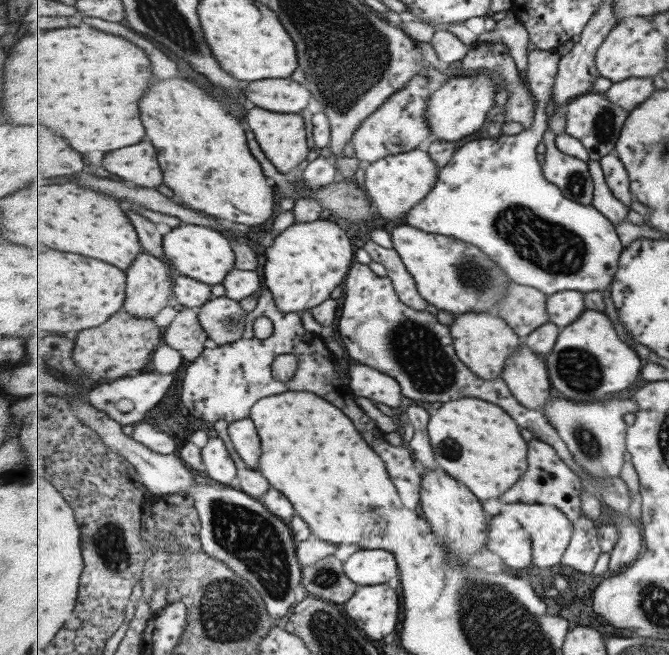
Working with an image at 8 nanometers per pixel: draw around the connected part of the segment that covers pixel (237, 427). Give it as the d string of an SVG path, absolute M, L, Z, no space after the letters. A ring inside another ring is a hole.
M251 417L230 423L228 431L235 448L244 461L253 468L259 469L261 458L261 438Z

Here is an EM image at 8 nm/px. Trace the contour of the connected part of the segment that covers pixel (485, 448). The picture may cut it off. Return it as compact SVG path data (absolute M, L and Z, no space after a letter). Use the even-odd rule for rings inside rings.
M461 398L443 404L430 415L428 431L439 466L469 486L483 501L501 498L527 472L529 442L521 436L519 424L499 406L479 398Z

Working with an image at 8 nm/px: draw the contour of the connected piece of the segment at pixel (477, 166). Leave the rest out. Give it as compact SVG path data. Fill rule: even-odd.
M537 48L530 52L528 72L527 76L525 76L525 81L536 100L536 116L533 127L531 129L524 129L523 132L514 134L513 136L507 136L502 133L497 138L488 137L486 139L475 139L474 141L469 141L464 144L462 148L459 148L459 150L455 152L453 160L440 169L437 185L434 186L432 192L429 193L417 206L414 206L411 212L407 213L407 218L405 220L406 225L418 227L420 230L433 234L452 236L478 246L485 252L485 254L487 254L487 256L489 256L489 258L491 258L491 260L494 260L506 271L510 276L510 280L523 286L542 290L547 295L562 293L566 290L578 290L583 293L590 293L591 291L596 290L607 290L607 288L611 290L610 286L613 285L615 278L617 278L618 268L619 265L621 265L620 260L622 258L622 252L625 248L623 247L623 242L621 242L621 237L615 232L614 223L611 222L609 218L606 218L602 211L597 207L594 207L592 204L586 205L575 202L574 199L570 199L563 194L563 191L558 186L555 186L554 183L546 177L542 167L543 162L541 161L541 156L537 154L537 146L543 142L543 134L545 134L547 128L550 127L550 124L547 125L547 104L549 104L549 100L554 100L554 87L556 86L561 57L562 56L559 56L555 51L544 51Z

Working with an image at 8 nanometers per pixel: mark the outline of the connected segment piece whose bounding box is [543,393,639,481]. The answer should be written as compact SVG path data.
M555 394L544 406L544 415L558 430L561 438L567 443L575 460L598 481L609 477L621 477L621 469L625 464L628 448L626 438L629 424L626 422L627 412L637 412L639 406L631 400L612 398L610 401L583 402L568 399Z

